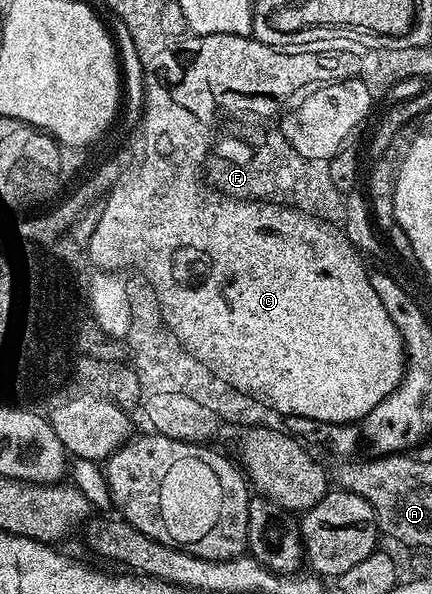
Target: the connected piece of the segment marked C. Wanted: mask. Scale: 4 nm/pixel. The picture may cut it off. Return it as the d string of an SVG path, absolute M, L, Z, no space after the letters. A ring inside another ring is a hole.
M198 33L183 36L179 43L164 44L164 53L152 61L152 69L144 74L143 115L146 119L142 132L144 137L148 137L148 161L144 161L144 169L140 169L140 173L136 173L128 185L120 185L120 189L116 189L116 197L112 197L112 205L107 205L104 221L98 222L96 237L92 237L92 257L106 266L120 265L120 261L136 261L136 265L140 265L140 269L152 277L156 293L160 293L160 301L164 301L164 317L168 317L168 325L180 333L180 341L184 341L184 345L188 345L188 349L192 349L192 353L196 353L204 365L208 349L216 361L224 361L230 367L232 379L240 381L242 387L248 383L248 389L264 389L264 397L274 397L276 411L283 411L293 418L320 420L327 426L360 423L371 409L378 407L378 403L390 395L390 391L400 386L406 360L402 335L398 335L398 327L394 327L390 315L386 315L386 307L382 307L382 299L378 299L374 292L368 278L370 269L364 266L365 258L361 251L352 245L348 237L340 237L336 229L328 229L328 225L320 225L320 221L308 221L308 217L300 217L300 213L288 213L288 209L272 209L272 205L236 205L236 201L224 201L224 197L208 193L208 189L200 185L200 177L196 177L196 161L200 161L200 153L204 153L204 141L208 141L204 117L208 117L212 101L220 101L220 105L252 105L256 113L272 119L281 112L280 104L283 101L291 102L301 91L327 85L331 77L345 77L346 71L353 70L354 59L346 59L346 55L340 52L324 53L317 48L312 53L284 53L283 48L277 47L272 53L264 53L269 42L264 39L255 41L254 38L245 35L238 45L238 33L234 33L232 43L230 33ZM160 141L172 141L172 145L164 145L164 149L160 149ZM168 153L176 153L176 161L172 161L172 165L168 165Z

